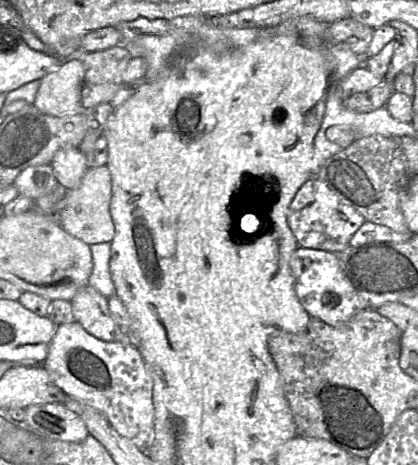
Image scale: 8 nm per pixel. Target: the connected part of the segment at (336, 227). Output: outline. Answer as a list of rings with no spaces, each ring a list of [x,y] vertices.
[[[318,177],[307,180],[298,190],[288,209],[288,225],[298,247],[338,253],[350,246],[350,240],[365,218],[349,203],[331,190]]]

